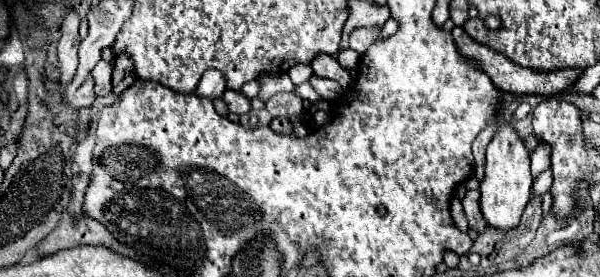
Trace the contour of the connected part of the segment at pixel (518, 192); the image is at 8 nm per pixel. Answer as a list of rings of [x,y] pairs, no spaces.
[[[501,123],[501,131],[493,137],[487,147],[487,163],[485,163],[485,179],[481,181],[481,213],[491,229],[511,231],[521,223],[521,215],[525,205],[531,199],[533,177],[529,171],[529,153],[521,141],[521,137],[513,131],[511,125]]]

